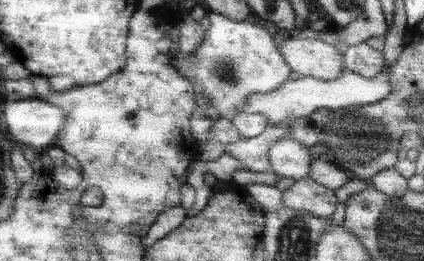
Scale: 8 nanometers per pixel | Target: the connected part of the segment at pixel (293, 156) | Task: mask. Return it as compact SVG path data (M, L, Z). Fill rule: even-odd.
M290 138L277 140L270 151L270 170L281 178L300 180L309 176L310 167L314 160L309 148Z

